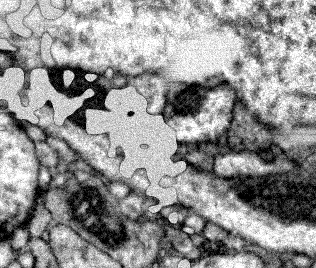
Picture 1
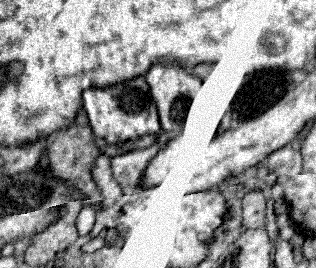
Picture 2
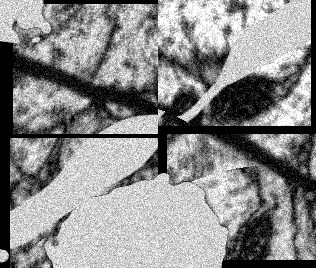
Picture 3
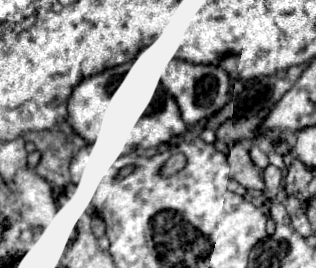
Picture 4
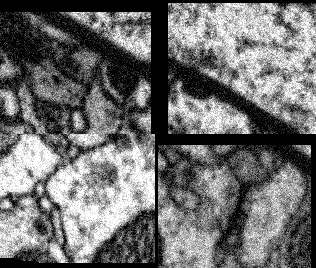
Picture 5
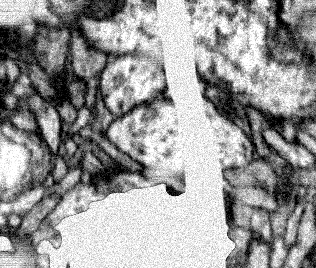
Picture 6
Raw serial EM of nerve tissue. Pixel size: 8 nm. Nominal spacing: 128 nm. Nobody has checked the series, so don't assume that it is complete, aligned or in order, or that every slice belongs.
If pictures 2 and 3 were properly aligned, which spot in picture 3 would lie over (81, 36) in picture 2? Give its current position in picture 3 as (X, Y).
(90, 48)

